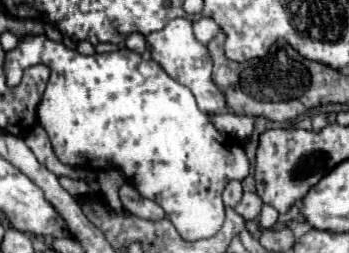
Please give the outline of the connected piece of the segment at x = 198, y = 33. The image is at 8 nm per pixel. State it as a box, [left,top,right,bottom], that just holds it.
[193,18,219,44]

